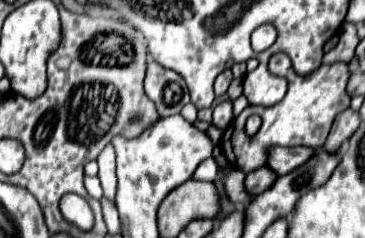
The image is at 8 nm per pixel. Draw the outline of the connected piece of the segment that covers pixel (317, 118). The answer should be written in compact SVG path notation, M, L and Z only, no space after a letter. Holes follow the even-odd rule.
M275 53L269 61L269 71L273 75L285 77L289 83L287 95L271 107L259 107L259 105L249 105L239 117L233 119L233 123L225 129L221 137L221 151L227 157L227 161L237 169L241 169L245 175L249 171L255 171L259 167L265 166L269 159L269 151L273 147L297 147L297 145L307 145L307 147L323 147L329 129L333 125L333 119L337 113L345 111L349 107L349 95L345 93L345 85L349 79L347 63L335 63L335 65L321 65L317 71L301 77L293 71L291 59L285 53ZM251 115L259 115L263 119L261 127L253 137L245 133L245 121Z

